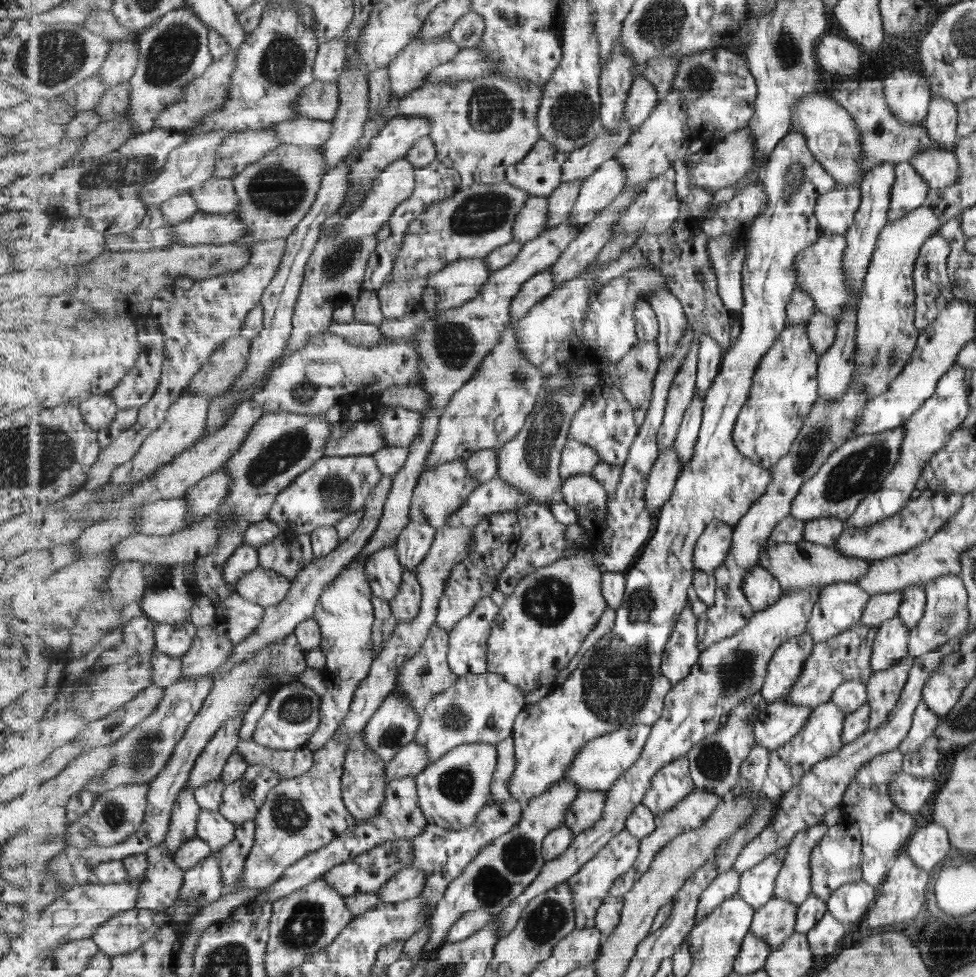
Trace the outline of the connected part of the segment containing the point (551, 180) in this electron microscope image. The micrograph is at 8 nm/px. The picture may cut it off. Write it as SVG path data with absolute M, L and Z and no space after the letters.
M541 138L521 163L509 167L507 180L530 197L549 198L563 183L563 165L569 155Z

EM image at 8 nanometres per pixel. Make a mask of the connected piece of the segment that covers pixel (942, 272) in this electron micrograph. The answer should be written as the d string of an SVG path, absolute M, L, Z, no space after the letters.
M933 234L920 247L916 262L912 268L912 283L915 290L915 325L916 329L923 330L935 316L952 300L951 283L946 275L946 258L949 254L949 245L941 235Z

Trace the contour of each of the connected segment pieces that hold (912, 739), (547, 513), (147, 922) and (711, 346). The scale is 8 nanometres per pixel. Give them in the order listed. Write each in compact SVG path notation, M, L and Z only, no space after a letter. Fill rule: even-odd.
M921 700L920 704L917 704L916 711L913 712L912 724L907 735L896 749L903 755L911 751L918 751L920 744L934 736L938 720L937 715L931 713Z
M530 503L518 510L517 514L522 535L513 558L507 563L499 578L499 589L507 596L516 591L520 580L523 580L528 574L535 572L538 568L553 564L557 559L565 558L564 552L573 544L565 538L567 524L557 520L552 513L551 506Z
M135 907L116 914L95 932L93 940L105 954L129 954L153 939L165 927L163 913Z
M704 331L701 332L700 339L700 363L698 364L696 390L706 400L707 393L721 370L724 354L719 342L712 336L704 334Z

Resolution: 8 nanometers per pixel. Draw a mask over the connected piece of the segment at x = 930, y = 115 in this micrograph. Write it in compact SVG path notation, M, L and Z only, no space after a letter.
M933 97L928 104L928 111L924 116L923 126L926 128L930 139L941 150L953 150L956 136L956 105L950 100Z

